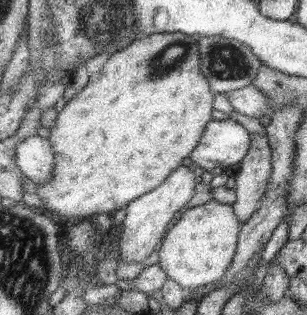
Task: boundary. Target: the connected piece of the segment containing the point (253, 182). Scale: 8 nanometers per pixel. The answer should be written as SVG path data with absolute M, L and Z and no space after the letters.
M251 134L252 142L241 166L232 176L235 181L236 201L233 208L246 221L260 207L272 175L272 148L268 138Z

